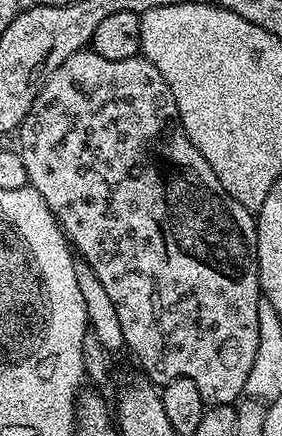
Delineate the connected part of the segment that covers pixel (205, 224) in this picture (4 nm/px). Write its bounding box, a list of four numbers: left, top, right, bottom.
[17,50,261,405]

